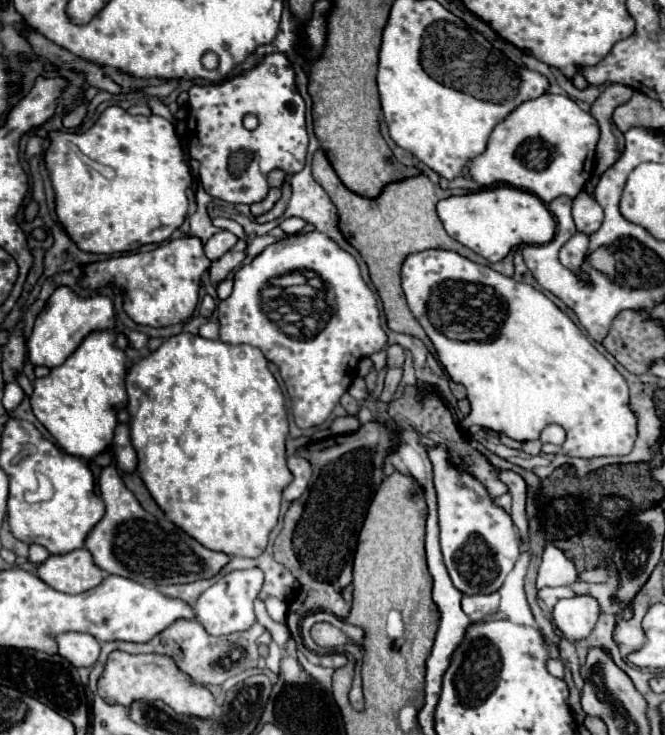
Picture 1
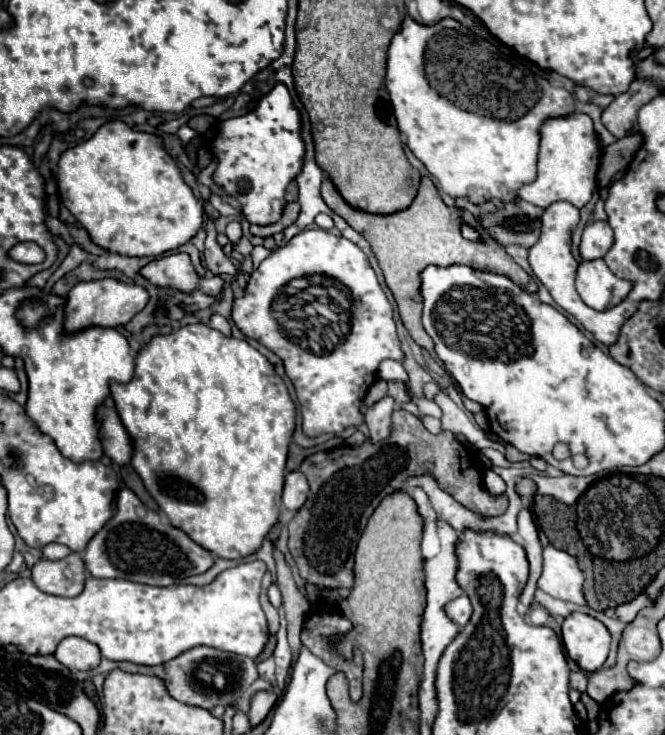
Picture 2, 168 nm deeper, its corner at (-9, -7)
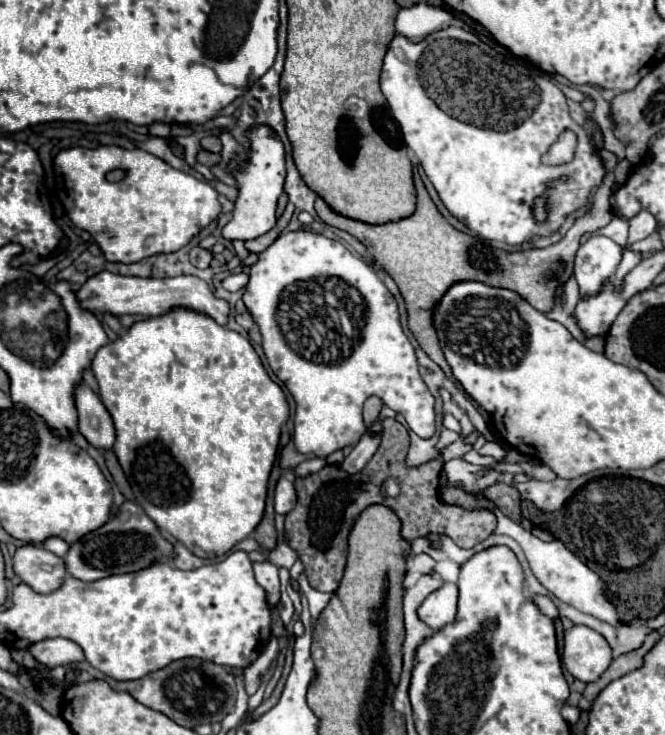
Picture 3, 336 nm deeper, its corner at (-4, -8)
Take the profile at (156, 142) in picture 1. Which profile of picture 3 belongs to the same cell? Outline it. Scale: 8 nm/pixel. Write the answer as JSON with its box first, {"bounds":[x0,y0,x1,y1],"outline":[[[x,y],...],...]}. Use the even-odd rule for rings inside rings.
{"bounds":[53,147,221,263],"outline":[[[73,147],[61,151],[53,159],[54,171],[57,176],[56,189],[58,198],[71,221],[89,231],[91,237],[101,247],[107,261],[113,263],[137,263],[157,253],[173,253],[185,247],[201,229],[205,229],[211,221],[219,219],[221,203],[217,191],[205,183],[195,179],[189,173],[177,171],[159,157],[141,151],[141,149],[121,149],[121,147],[97,147],[97,149],[83,149]],[[113,169],[125,169],[125,179],[117,183],[109,183],[105,175]]]}

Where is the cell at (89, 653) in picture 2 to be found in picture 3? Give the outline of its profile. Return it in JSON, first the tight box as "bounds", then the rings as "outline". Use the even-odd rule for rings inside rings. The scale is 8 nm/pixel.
{"bounds":[29,639,83,667],"outline":[[[43,639],[43,641],[33,643],[29,647],[29,651],[39,663],[43,663],[47,667],[83,661],[81,647],[69,639]]]}

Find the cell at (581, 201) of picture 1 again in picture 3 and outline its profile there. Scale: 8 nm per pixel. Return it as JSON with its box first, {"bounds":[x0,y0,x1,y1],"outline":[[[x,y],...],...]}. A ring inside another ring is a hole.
{"bounds":[575,235,629,299],"outline":[[[601,235],[589,237],[587,243],[579,247],[575,257],[575,279],[583,299],[597,295],[603,283],[613,277],[627,247],[629,245],[619,245]]]}

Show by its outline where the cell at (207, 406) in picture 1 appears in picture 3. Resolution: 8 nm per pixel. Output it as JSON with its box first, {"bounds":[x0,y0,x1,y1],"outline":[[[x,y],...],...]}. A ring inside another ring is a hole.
{"bounds":[91,307,289,559],"outline":[[[173,307],[165,315],[159,317],[149,317],[135,321],[123,335],[119,335],[117,341],[103,345],[93,361],[91,361],[91,371],[99,383],[99,397],[113,417],[117,439],[113,445],[113,453],[117,455],[121,469],[133,489],[137,505],[145,509],[145,513],[165,531],[169,531],[177,541],[181,541],[191,553],[203,559],[213,559],[225,555],[235,543],[247,539],[255,527],[259,525],[265,509],[265,495],[267,495],[267,479],[275,463],[277,455],[277,445],[279,445],[279,433],[283,423],[289,417],[289,405],[285,399],[285,393],[277,383],[273,383],[267,375],[267,371],[261,365],[259,355],[251,347],[251,343],[241,337],[239,333],[215,323],[209,315],[185,309],[185,307]]]}

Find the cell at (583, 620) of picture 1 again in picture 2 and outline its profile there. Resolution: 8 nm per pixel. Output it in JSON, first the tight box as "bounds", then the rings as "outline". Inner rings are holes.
{"bounds":[562,612,610,672],"outline":[[[572,612],[564,618],[562,640],[568,656],[586,672],[598,670],[610,650],[608,628],[584,612]]]}

